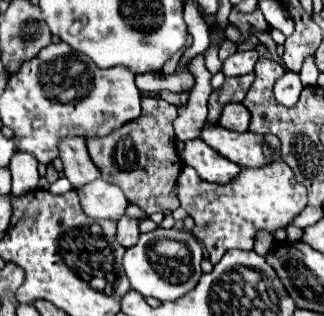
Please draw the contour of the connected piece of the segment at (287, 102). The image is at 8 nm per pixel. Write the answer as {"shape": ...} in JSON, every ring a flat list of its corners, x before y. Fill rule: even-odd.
{"shape":[[286,70,286,74,282,78,278,78,276,84,274,84,274,96,282,106,292,106,292,104,298,102,298,96,300,96,302,88,304,86,300,82,300,76]]}

